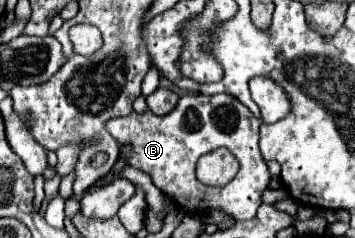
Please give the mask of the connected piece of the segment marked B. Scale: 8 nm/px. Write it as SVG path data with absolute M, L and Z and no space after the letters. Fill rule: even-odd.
M183 95L177 107L159 117L149 109L145 113L131 113L117 117L109 131L119 143L119 151L129 145L127 163L147 173L155 187L173 197L185 211L201 213L219 209L231 215L235 221L247 221L255 217L257 207L263 203L261 195L269 183L269 169L259 153L259 125L261 121L231 95ZM227 147L239 161L239 173L223 187L203 185L195 177L197 159L213 149Z

